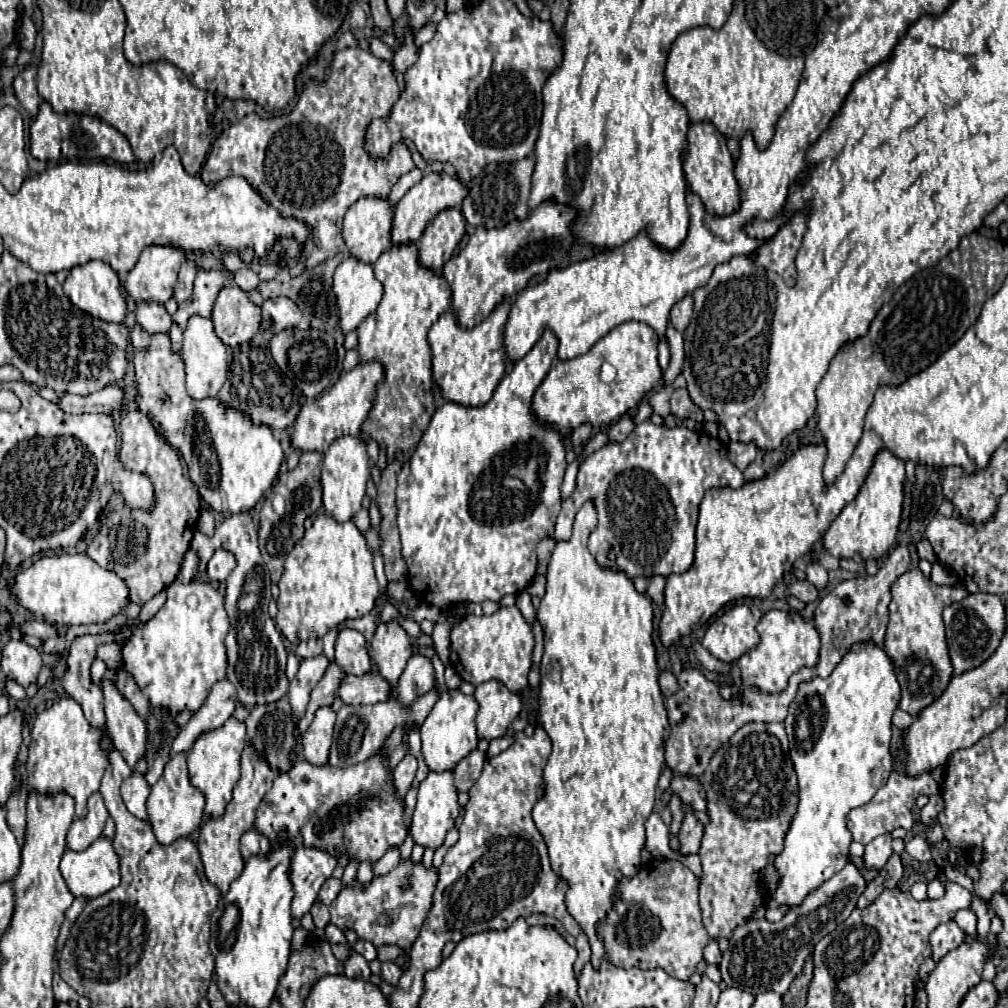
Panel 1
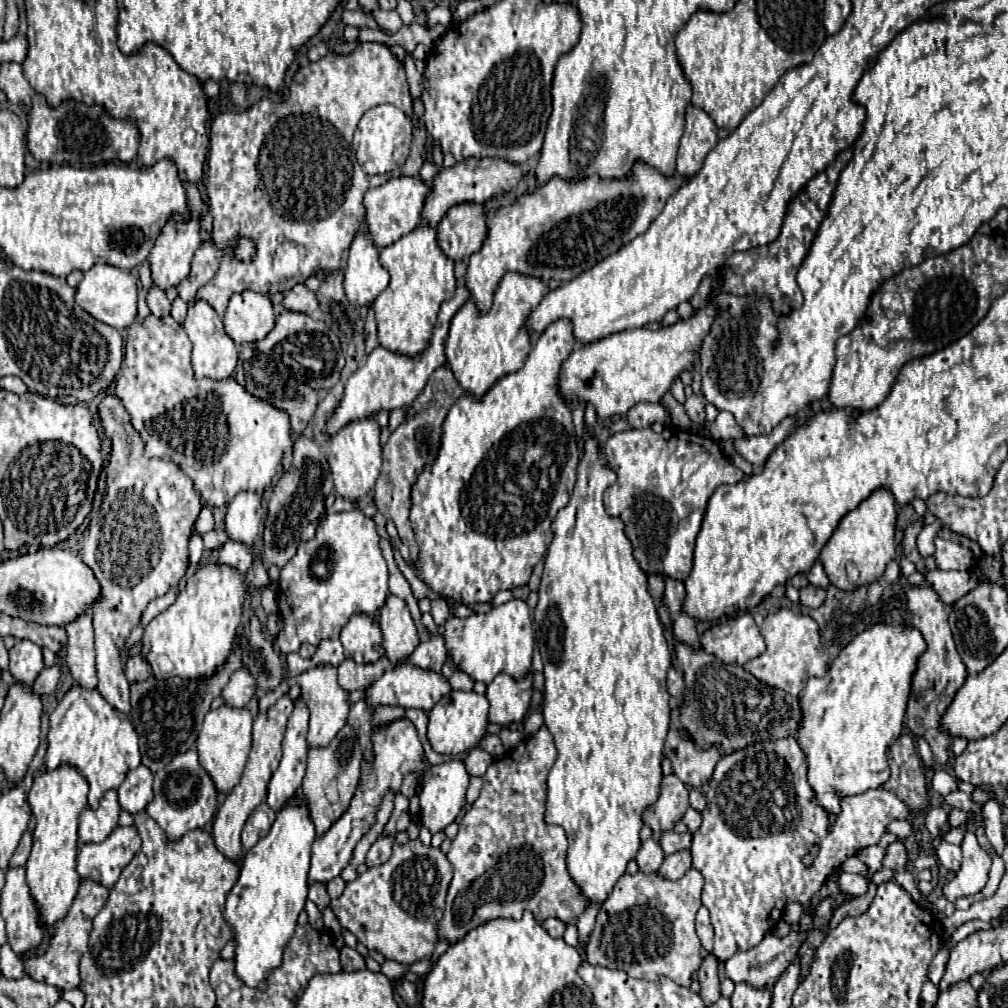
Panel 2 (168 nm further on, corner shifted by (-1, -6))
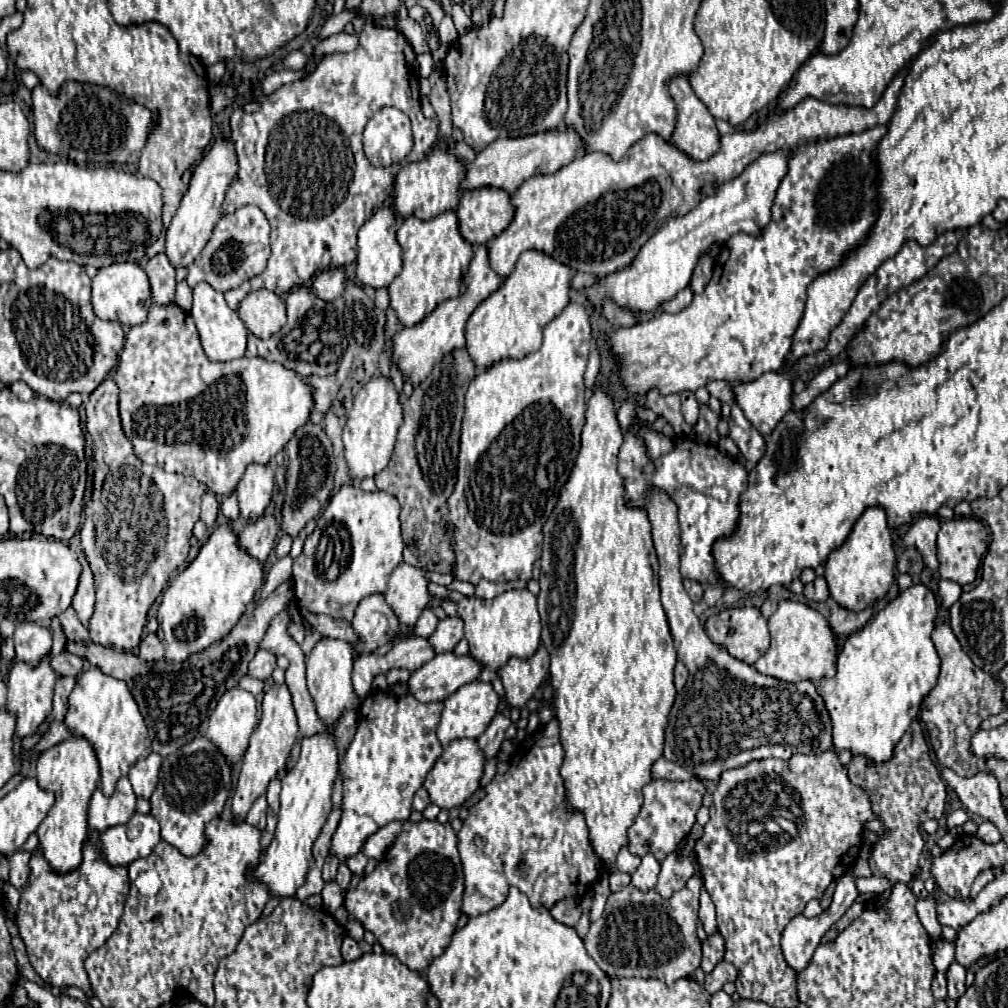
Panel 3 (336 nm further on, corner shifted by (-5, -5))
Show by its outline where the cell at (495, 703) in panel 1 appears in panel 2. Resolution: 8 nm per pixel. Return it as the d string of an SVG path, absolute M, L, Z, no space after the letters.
M499 673L487 685L487 699L491 703L489 721L501 727L509 723L519 723L529 711L533 691L533 673L527 673L523 679L513 679L507 673Z

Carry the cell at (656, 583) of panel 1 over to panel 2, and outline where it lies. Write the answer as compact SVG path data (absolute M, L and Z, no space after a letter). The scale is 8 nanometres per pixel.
M667 579L665 581L665 597L663 597L663 603L667 605L667 609L673 615L673 619L683 609L683 597L685 597L685 583L683 581L675 581L675 579Z

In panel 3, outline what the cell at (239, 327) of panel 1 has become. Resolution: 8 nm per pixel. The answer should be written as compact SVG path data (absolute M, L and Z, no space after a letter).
M267 290L249 292L239 302L237 314L245 324L245 328L261 340L267 340L275 332L279 332L279 328L287 320L283 300L275 292L267 292Z

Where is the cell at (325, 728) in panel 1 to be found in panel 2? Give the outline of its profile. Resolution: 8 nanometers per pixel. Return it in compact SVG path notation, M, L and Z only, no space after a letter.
M319 663L313 669L307 669L303 673L299 673L297 677L289 677L287 679L289 685L299 685L301 687L301 695L307 701L307 709L309 709L309 735L307 741L309 745L315 747L323 747L327 745L337 733L339 729L347 723L347 715L349 715L349 693L339 685L337 681L337 667L331 663Z

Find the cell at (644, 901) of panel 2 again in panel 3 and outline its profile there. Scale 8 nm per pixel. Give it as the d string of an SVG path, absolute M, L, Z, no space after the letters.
M695 874L671 898L663 898L655 890L641 892L633 884L611 894L605 912L585 936L587 954L607 976L657 978L665 984L691 978L701 962L701 944L697 940L701 886L703 882Z

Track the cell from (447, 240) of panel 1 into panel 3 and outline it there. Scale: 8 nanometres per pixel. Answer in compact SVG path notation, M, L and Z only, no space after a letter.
M499 188L465 190L455 210L459 232L469 244L487 244L499 236L511 222L511 208L507 208L509 192Z

